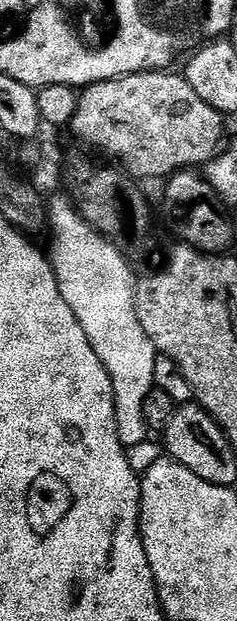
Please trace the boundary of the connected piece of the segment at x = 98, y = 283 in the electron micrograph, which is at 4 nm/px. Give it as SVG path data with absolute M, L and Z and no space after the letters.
M70 197L50 199L47 206L46 225L51 226L51 250L49 261L57 276L57 284L61 288L61 296L65 296L65 304L73 308L73 316L77 316L77 324L85 328L85 336L89 336L89 344L93 344L93 352L105 364L105 372L109 372L109 380L113 382L115 393L115 419L117 420L117 436L125 448L139 446L149 437L149 431L143 416L145 396L155 389L155 345L145 336L141 322L137 320L135 311L136 275L131 275L132 263L128 262L110 238L104 238L82 214L75 208Z

